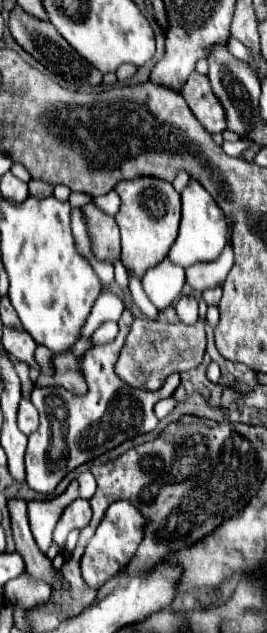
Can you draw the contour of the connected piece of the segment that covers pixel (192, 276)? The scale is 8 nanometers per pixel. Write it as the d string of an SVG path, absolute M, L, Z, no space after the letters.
M225 216L227 223L227 243L222 251L222 255L216 259L216 263L198 263L186 269L186 283L196 291L202 293L204 289L216 287L222 283L234 264L234 253L231 245L233 220L230 216Z

